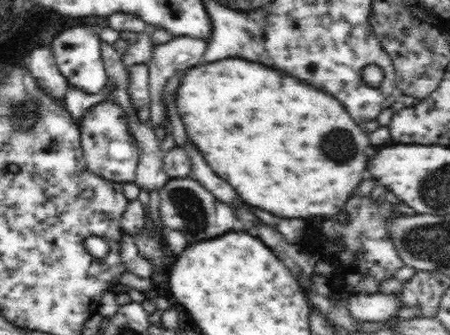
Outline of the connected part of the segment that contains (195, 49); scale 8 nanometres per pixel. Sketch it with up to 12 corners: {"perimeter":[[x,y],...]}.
{"perimeter":[[173,37],[148,62],[151,127],[166,124],[164,90],[177,70],[201,64],[208,41]]}

